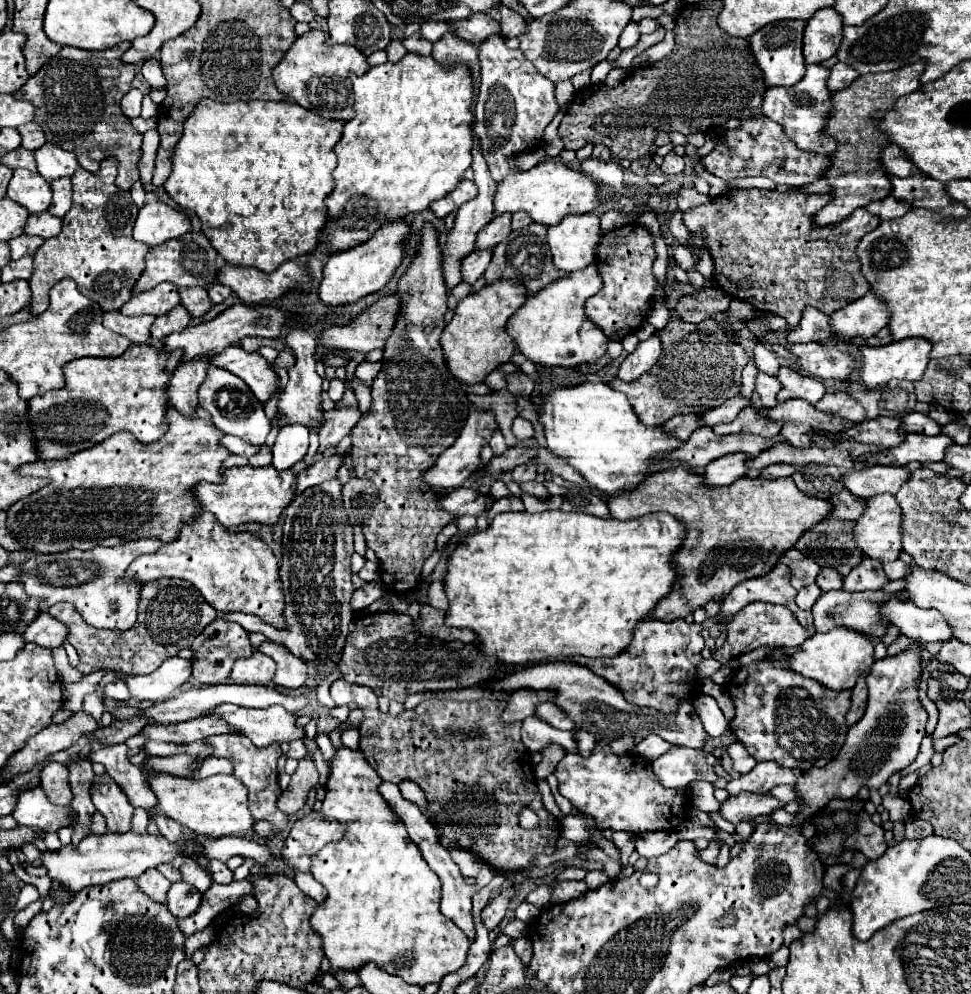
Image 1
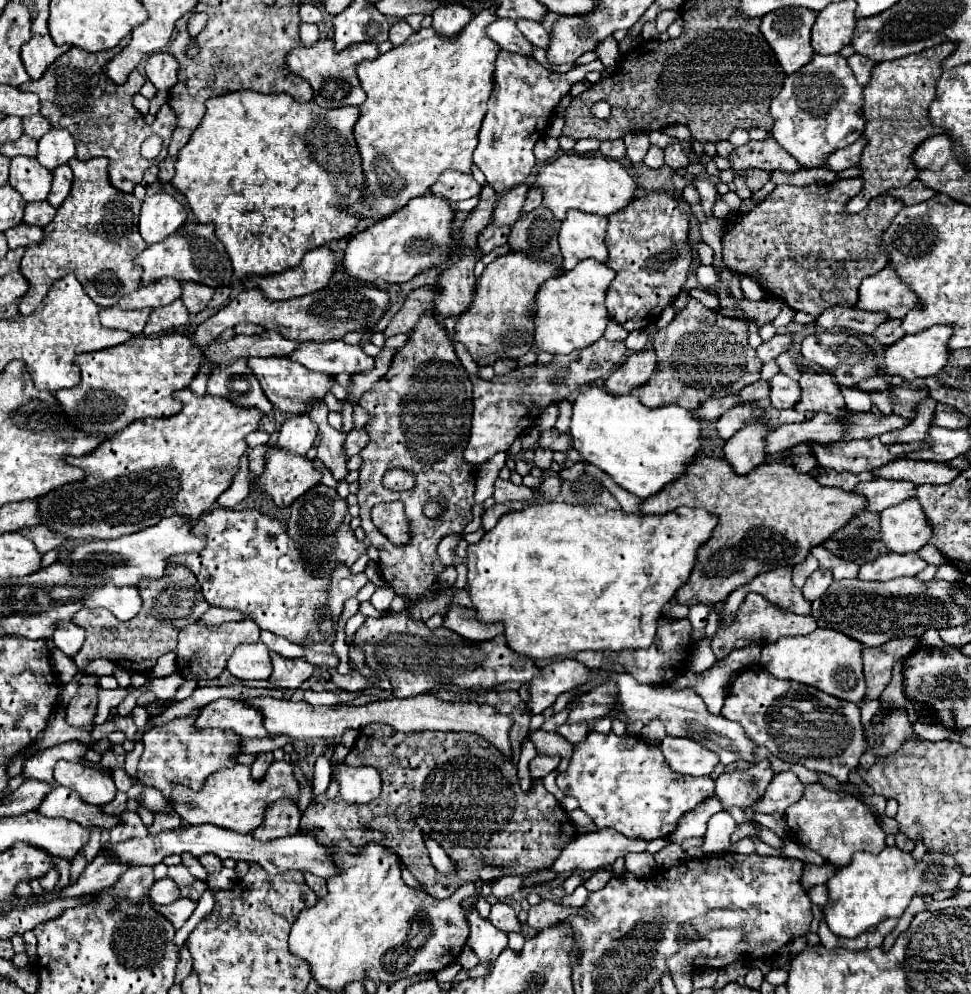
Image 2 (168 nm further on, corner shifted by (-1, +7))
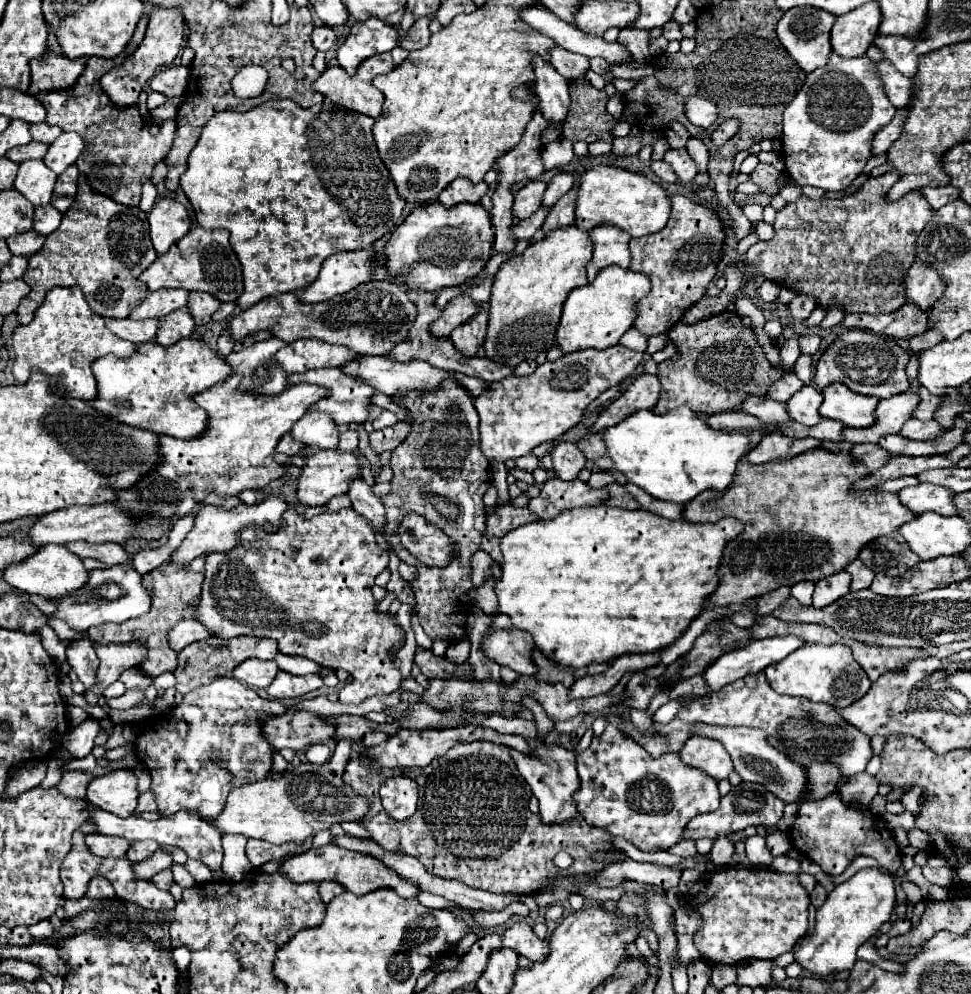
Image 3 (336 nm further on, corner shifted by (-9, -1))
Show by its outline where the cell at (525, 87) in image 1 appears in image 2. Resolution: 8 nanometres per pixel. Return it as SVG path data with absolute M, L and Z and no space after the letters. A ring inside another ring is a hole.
M500 51L498 53L498 59L496 59L496 85L494 85L494 91L488 99L488 113L486 113L486 119L482 123L482 129L480 129L480 143L474 151L474 165L486 175L486 183L498 193L498 195L504 195L506 191L510 191L512 187L520 185L520 183L526 183L526 179L530 177L534 165L536 165L536 159L534 159L534 143L544 137L546 133L546 123L550 119L550 115L554 113L558 101L570 91L570 87L584 79L584 75L588 71L600 71L602 63L600 61L592 61L588 65L580 65L580 67L574 67L572 71L560 75L560 73L552 73L552 71L546 71L538 61L534 59L528 59L524 55L518 55L518 53L510 53L510 51Z

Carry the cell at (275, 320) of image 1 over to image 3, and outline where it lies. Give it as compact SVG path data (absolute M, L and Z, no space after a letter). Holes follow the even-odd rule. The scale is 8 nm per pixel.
M374 279L362 283L360 287L344 295L316 305L298 303L296 293L286 293L280 297L284 297L284 301L280 301L278 295L266 297L260 303L248 307L246 311L234 315L228 321L230 337L234 341L240 341L254 331L268 329L272 335L288 343L294 339L320 339L330 345L348 347L354 353L384 355L392 349L394 343L406 339L408 329L416 319L416 307L408 299L408 293L388 279Z

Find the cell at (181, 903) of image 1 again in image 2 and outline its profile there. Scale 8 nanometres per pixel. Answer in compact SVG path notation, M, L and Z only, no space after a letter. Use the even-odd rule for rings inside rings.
M160 879L150 887L150 901L156 905L170 905L174 903L180 895L178 895L178 887L172 879Z

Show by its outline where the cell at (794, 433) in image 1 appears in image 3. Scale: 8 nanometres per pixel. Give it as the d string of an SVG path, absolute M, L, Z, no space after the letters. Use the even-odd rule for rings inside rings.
M908 419L904 423L904 427L900 429L900 435L906 439L920 439L920 441L928 441L934 439L942 433L944 429L936 423L936 421L918 421L918 419Z

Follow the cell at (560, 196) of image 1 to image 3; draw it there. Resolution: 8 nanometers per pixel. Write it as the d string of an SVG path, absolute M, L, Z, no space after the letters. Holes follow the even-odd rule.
M596 165L580 175L576 199L576 223L580 231L590 231L596 225L616 225L632 237L660 231L670 215L670 197L646 175L612 165Z

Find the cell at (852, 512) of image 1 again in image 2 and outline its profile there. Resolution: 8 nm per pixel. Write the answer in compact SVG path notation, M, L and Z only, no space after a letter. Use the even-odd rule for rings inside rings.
M876 479L866 481L856 487L856 493L868 499L868 511L880 513L890 505L898 505L910 497L916 497L916 483L908 481L892 481L892 479Z

